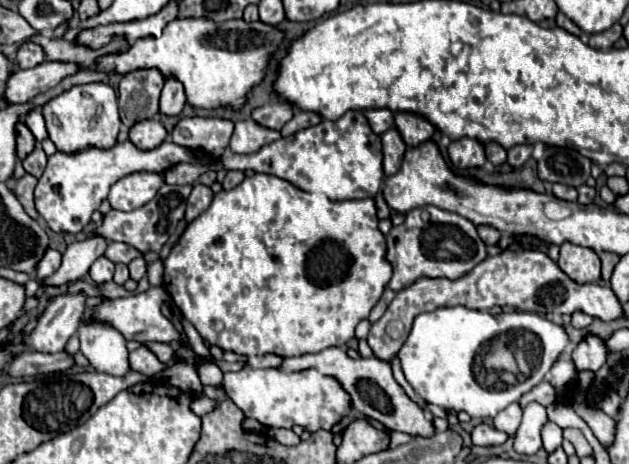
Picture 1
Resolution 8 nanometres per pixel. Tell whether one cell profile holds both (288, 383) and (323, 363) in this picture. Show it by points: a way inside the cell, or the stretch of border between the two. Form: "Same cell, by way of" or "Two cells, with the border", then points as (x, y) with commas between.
Two cells, with the border (279, 367), (283, 372), (288, 373), (315, 369), (316, 373), (335, 378), (340, 384), (340, 389), (343, 389), (344, 393), (348, 394), (353, 412)

